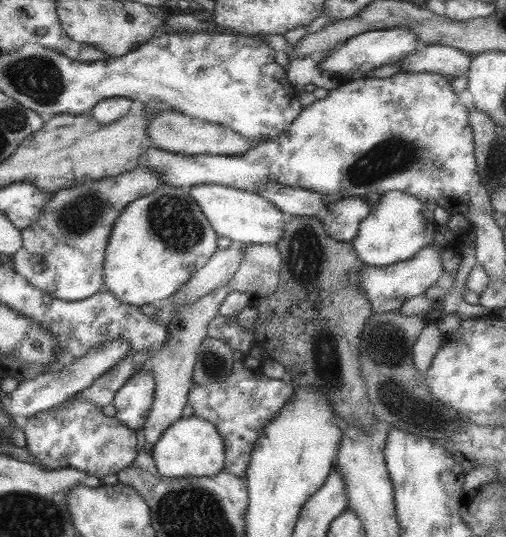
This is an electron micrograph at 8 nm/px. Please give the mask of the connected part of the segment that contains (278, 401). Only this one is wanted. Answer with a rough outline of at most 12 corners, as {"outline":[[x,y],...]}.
{"outline":[[262,363],[194,385],[188,405],[223,439],[222,471],[246,475],[264,425],[293,397]]}

